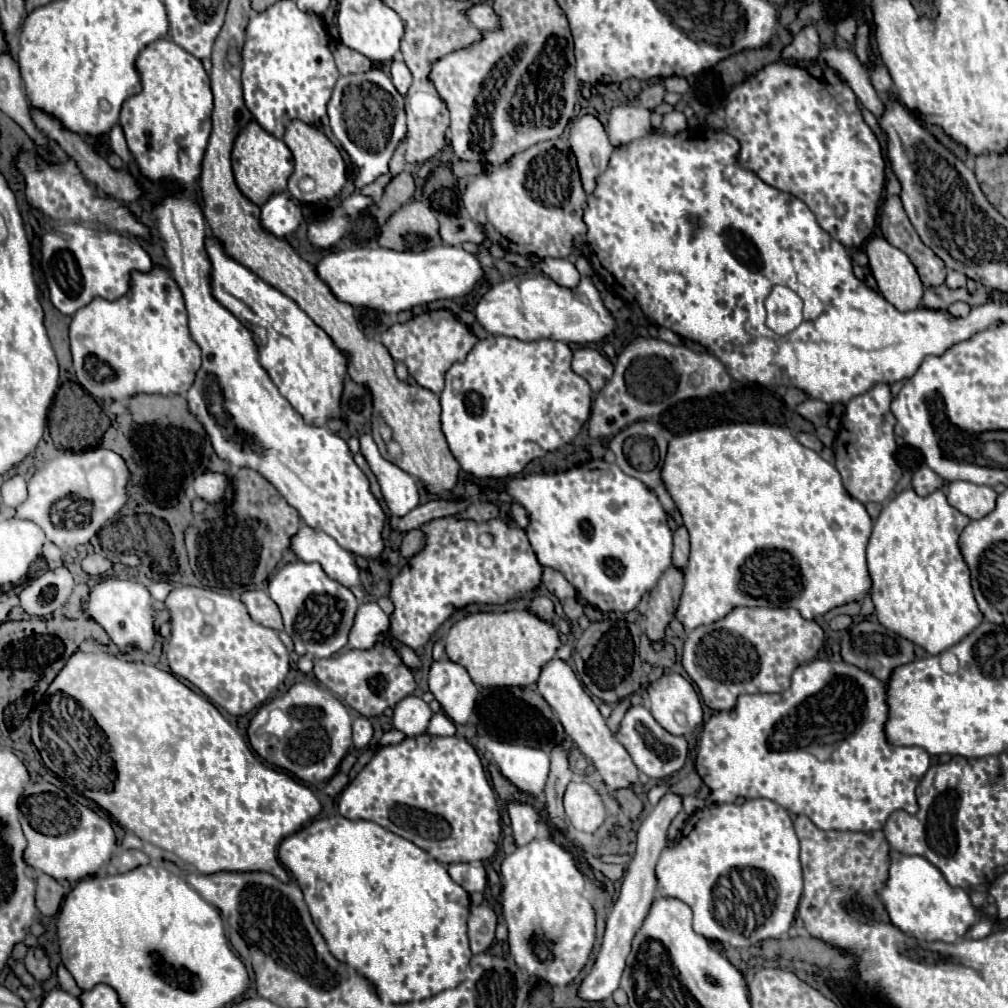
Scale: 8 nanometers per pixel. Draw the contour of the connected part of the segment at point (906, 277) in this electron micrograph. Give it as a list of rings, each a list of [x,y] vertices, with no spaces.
[[[883,237],[871,239],[867,243],[865,249],[867,257],[869,257],[869,267],[873,271],[873,277],[877,281],[877,287],[881,291],[881,295],[897,309],[897,311],[911,311],[917,309],[921,305],[921,297],[923,297],[923,283],[919,279],[917,269],[913,267],[911,259],[897,247],[893,247],[891,243],[887,243]]]

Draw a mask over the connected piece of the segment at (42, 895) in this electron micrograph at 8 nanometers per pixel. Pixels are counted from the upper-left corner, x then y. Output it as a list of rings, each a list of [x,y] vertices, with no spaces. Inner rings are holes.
[[[39,875],[37,879],[37,907],[45,917],[53,917],[63,901],[63,887],[49,875]]]

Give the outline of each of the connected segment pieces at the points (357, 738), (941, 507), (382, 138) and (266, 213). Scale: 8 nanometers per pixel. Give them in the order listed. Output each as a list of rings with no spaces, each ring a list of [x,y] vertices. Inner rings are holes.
[[[357,717],[352,725],[353,747],[356,749],[367,748],[373,737],[373,725],[367,717]]]
[[[913,487],[897,493],[879,513],[867,545],[875,615],[883,627],[911,639],[929,655],[953,647],[967,637],[983,615],[971,589],[969,567],[959,547],[959,535],[969,517],[949,505],[943,489],[921,497]]]
[[[373,67],[365,73],[339,77],[327,105],[327,115],[337,141],[351,159],[355,171],[355,189],[361,189],[373,183],[377,177],[389,173],[391,155],[407,133],[407,127],[403,97],[395,91],[391,79],[379,67]]]
[[[287,191],[275,193],[261,205],[261,225],[275,237],[285,237],[299,227],[301,205]]]

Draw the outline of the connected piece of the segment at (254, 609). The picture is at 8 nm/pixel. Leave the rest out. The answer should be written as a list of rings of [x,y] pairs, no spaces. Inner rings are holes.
[[[245,591],[241,595],[241,601],[245,603],[253,621],[257,621],[263,627],[283,631],[279,609],[275,607],[275,603],[271,603],[271,597],[265,591]]]

